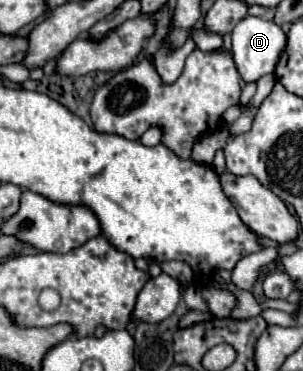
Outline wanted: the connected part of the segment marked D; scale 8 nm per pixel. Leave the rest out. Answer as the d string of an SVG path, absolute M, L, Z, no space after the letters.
M244 17L232 31L232 55L234 55L234 63L236 69L240 73L240 77L246 83L254 83L258 81L262 75L270 75L276 69L276 63L280 59L280 53L286 47L286 35L284 31L274 25L274 21L264 21L260 17Z

